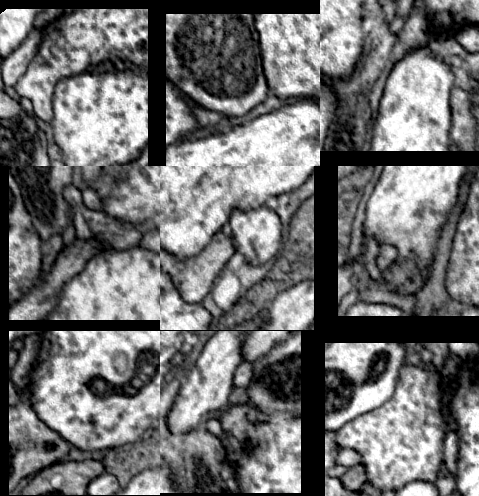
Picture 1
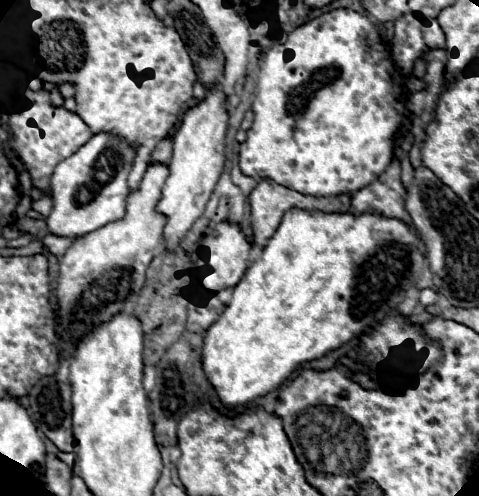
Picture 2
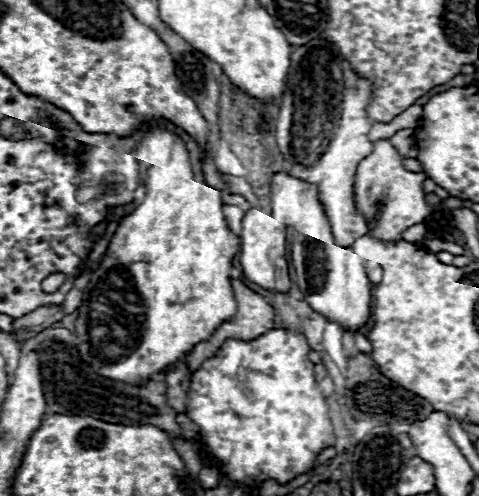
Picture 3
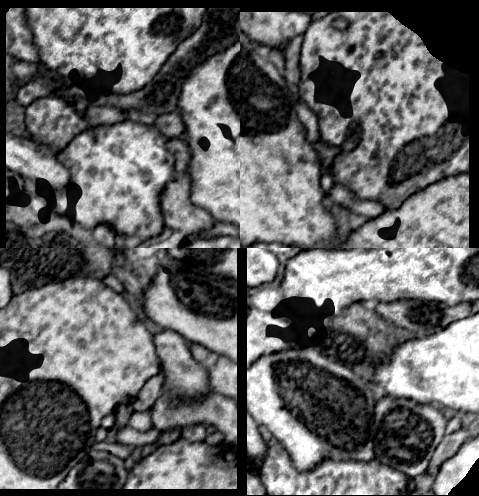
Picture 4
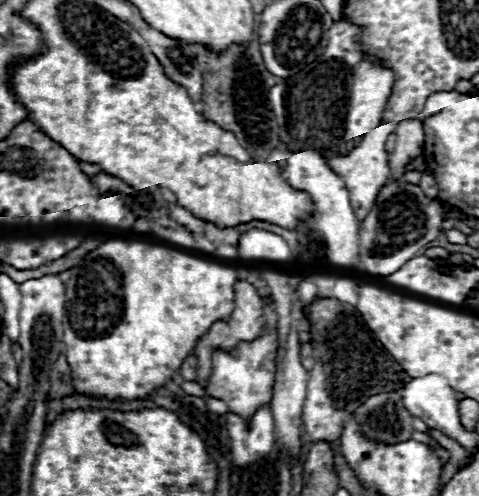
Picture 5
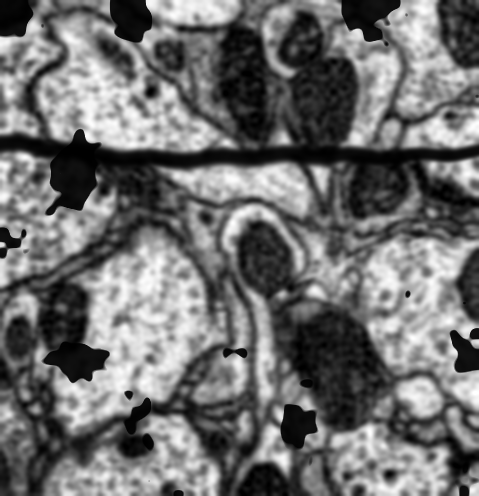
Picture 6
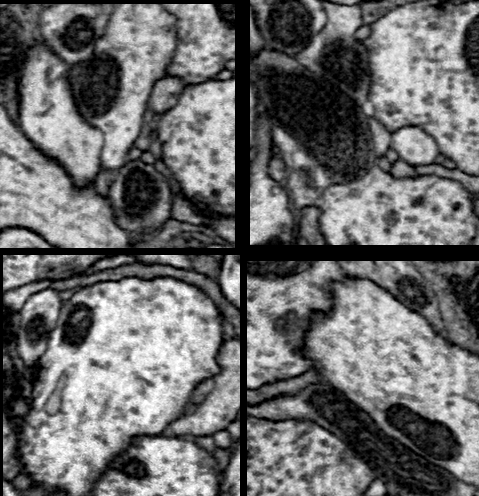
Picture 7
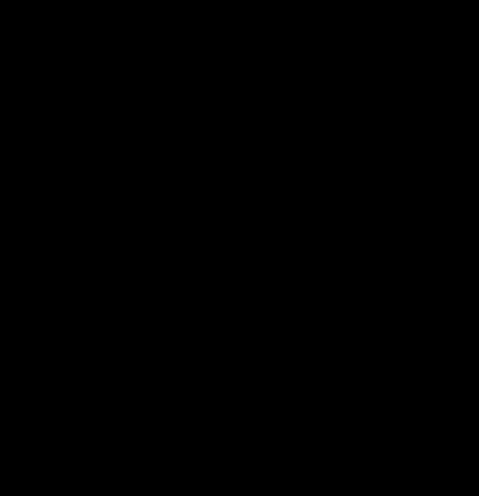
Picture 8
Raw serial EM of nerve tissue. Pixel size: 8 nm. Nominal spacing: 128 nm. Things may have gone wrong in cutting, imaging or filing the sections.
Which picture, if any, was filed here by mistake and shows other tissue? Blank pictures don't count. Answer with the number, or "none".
none

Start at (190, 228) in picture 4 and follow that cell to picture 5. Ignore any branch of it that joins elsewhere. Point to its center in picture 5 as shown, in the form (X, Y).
(247, 323)

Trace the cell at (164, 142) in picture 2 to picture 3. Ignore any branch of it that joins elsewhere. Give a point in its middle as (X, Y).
(373, 268)

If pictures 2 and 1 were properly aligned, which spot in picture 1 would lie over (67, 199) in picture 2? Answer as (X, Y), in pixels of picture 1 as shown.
(395, 359)

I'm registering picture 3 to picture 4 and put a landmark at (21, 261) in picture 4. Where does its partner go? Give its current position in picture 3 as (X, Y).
(388, 421)

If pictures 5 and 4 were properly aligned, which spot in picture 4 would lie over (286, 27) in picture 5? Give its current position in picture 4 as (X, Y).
(415, 428)

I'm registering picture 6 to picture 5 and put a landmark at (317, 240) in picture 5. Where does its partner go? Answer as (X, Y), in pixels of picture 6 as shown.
(300, 204)

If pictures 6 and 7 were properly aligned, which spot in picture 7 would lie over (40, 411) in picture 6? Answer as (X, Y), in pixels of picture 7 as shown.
(31, 430)

